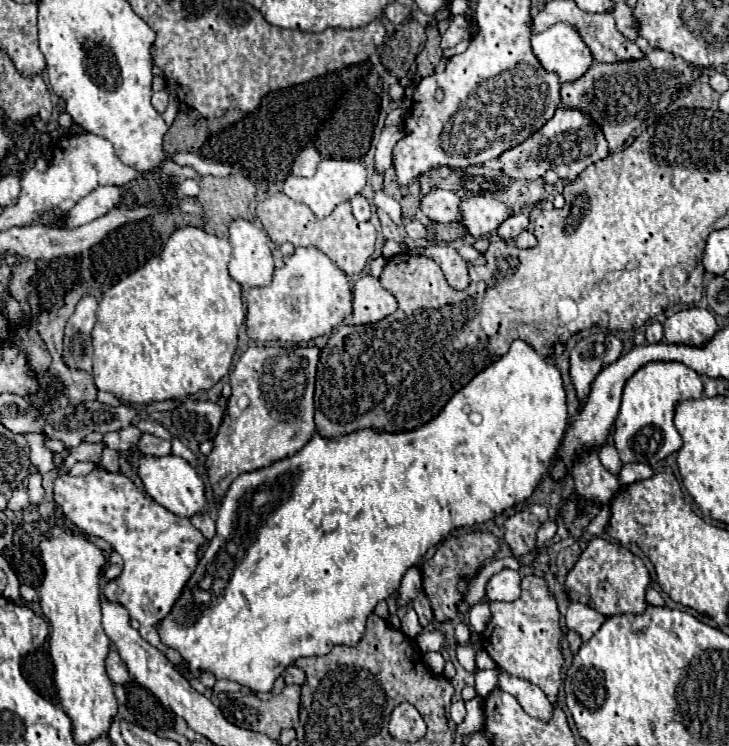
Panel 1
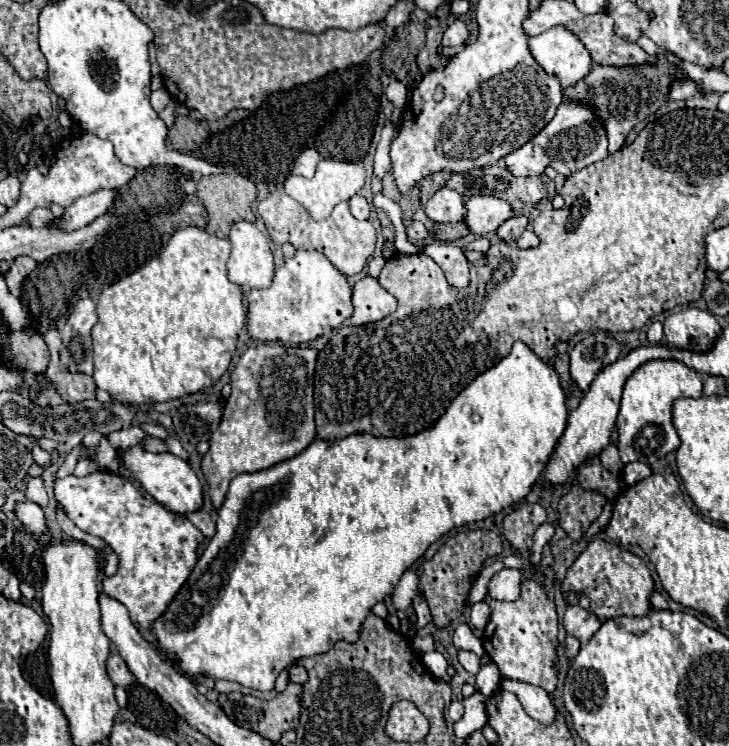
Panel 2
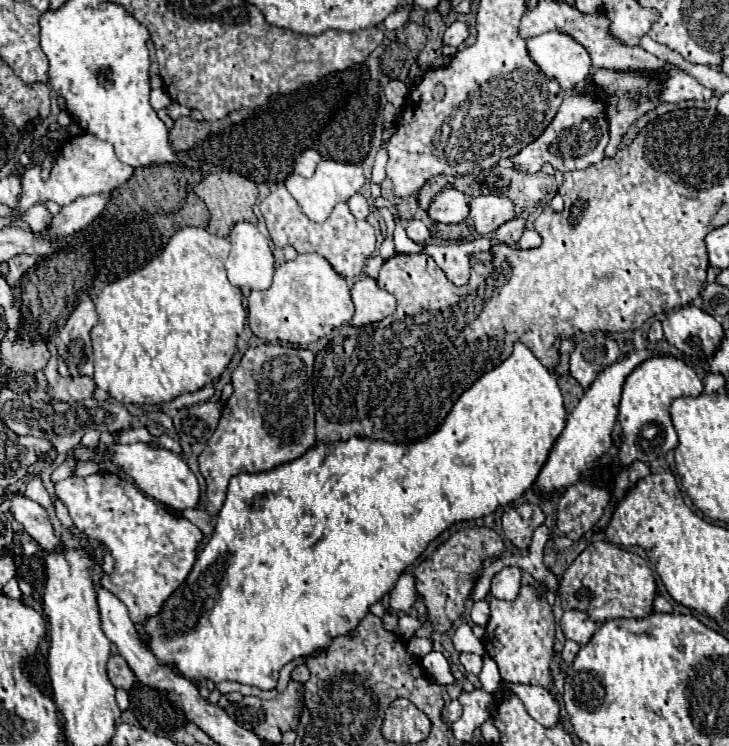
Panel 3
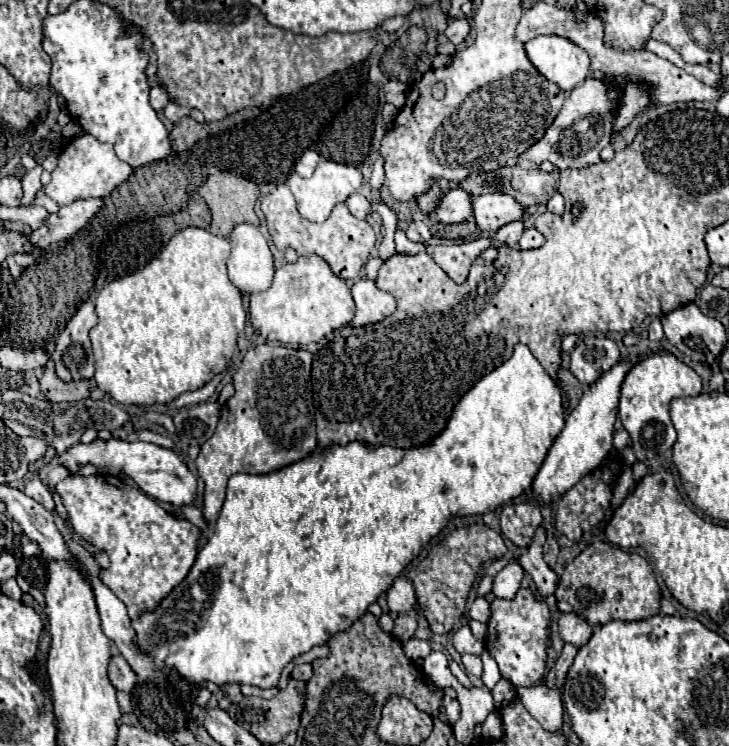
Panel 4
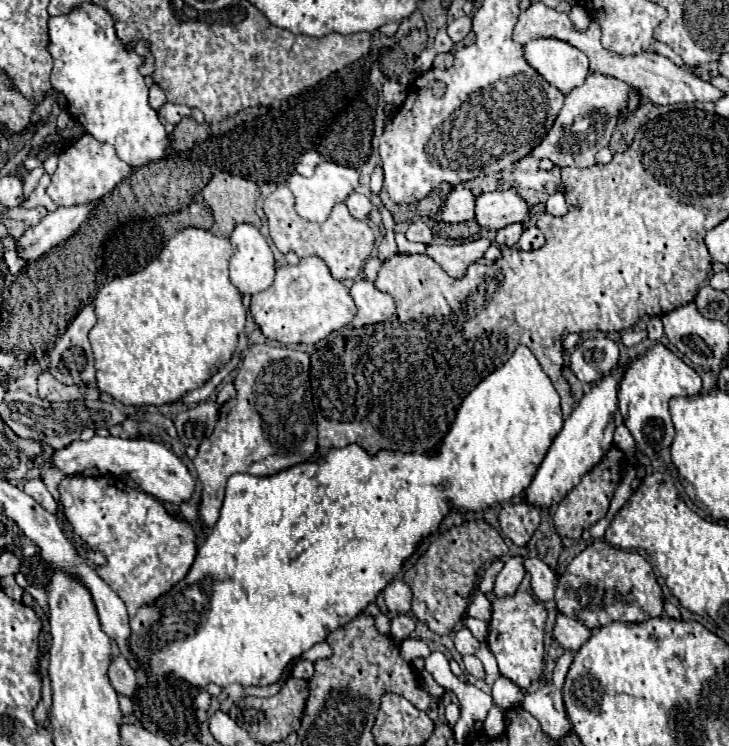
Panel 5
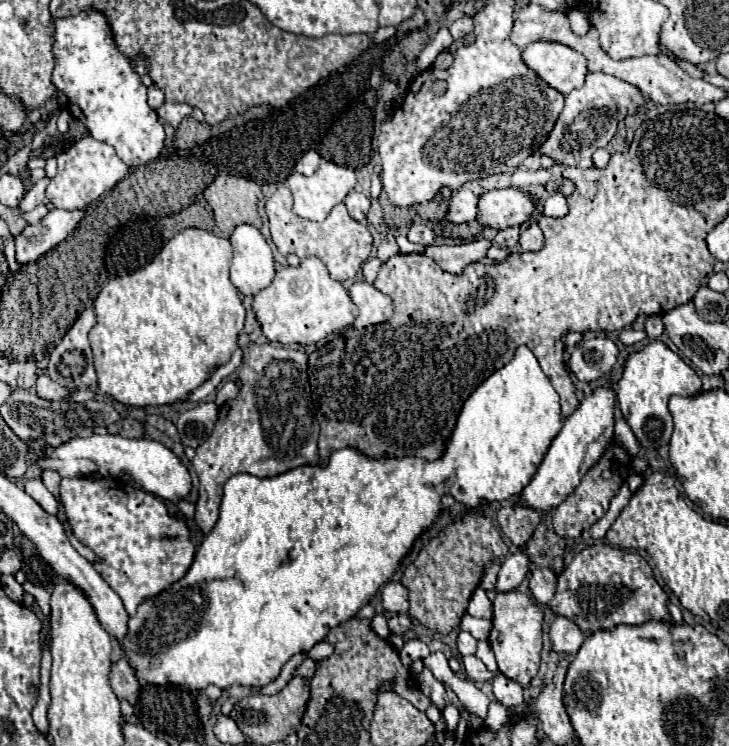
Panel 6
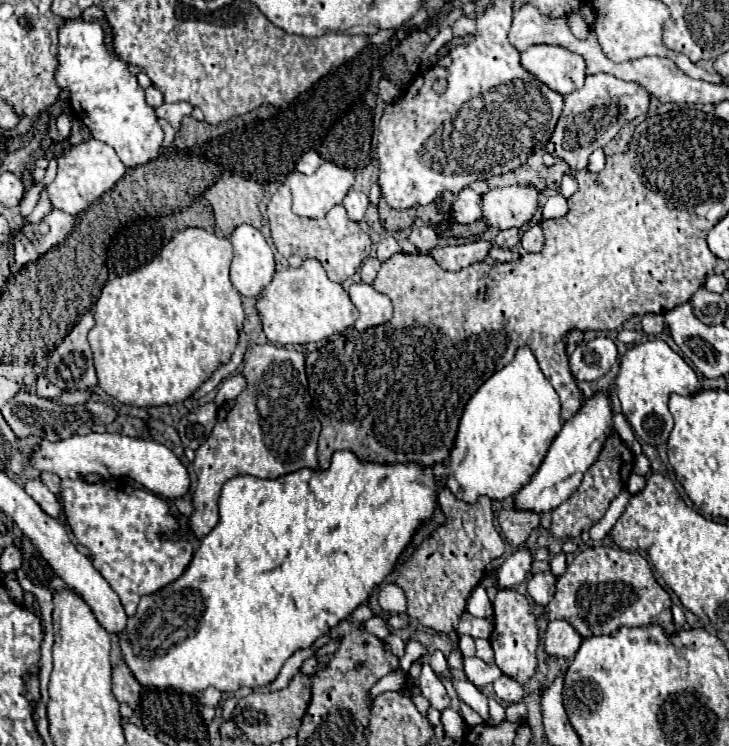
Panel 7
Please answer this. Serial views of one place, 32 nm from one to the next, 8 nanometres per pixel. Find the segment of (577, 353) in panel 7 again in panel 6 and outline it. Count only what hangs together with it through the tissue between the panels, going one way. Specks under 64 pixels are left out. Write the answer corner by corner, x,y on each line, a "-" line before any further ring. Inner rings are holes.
596,336
576,346
576,350
570,356
570,370
578,380
592,382
608,374
616,364
616,358
616,344
606,336

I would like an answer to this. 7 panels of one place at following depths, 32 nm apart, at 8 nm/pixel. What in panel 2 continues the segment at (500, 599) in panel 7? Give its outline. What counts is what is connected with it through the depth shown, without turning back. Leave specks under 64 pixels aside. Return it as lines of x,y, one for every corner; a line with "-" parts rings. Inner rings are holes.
538,580
522,582
522,594
514,602
490,600
490,622
484,628
482,644
486,654
498,666
500,674
510,680
542,686
548,694
556,688
556,642
558,642
558,616
554,602
548,600
544,586

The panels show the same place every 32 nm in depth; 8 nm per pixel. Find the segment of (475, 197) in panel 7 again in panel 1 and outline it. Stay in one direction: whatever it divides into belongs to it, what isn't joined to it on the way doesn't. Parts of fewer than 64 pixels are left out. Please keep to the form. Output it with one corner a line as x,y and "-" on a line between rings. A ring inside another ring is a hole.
432,190
422,198
422,212
432,222
458,222
462,198
450,190

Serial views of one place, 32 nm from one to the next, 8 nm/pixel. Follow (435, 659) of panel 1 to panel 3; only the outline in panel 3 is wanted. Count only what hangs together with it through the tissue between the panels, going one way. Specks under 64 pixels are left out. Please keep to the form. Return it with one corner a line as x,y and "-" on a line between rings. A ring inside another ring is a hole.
430,652
422,658
422,668
432,676
436,684
456,684
456,678
450,672
450,664
442,652

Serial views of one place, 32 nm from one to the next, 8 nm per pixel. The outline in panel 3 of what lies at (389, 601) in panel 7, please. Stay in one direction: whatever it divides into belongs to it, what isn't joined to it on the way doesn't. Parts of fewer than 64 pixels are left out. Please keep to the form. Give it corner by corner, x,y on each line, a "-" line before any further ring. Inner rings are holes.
406,572
402,574
396,584
394,590
390,592
390,608
394,612
410,612
412,606
416,602
416,586
414,586
414,578

